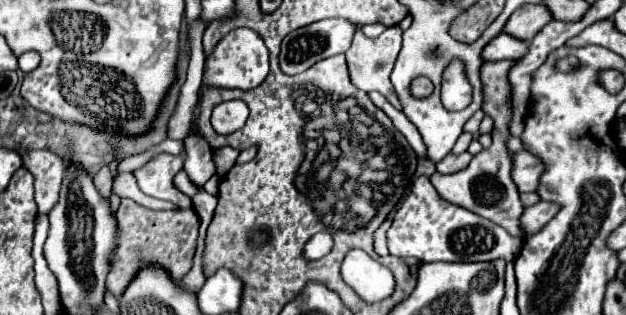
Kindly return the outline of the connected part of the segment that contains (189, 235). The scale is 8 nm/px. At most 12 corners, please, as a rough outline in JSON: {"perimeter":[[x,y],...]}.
{"perimeter":[[122,200],[106,286],[124,292],[158,260],[174,280],[190,271],[194,210],[148,210]]}

